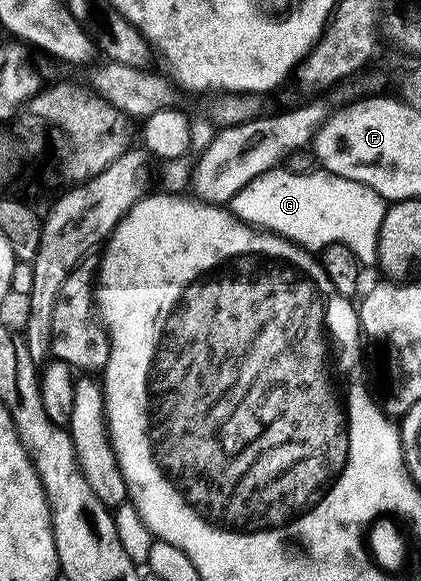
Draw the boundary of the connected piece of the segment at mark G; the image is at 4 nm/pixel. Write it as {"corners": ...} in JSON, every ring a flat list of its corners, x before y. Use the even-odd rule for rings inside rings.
{"corners":[[326,170,306,174,279,171,261,173,231,199,229,208,235,220,281,236,303,250,322,250,329,244,343,244,360,265,376,263,385,211,382,196,367,184,335,176]]}

